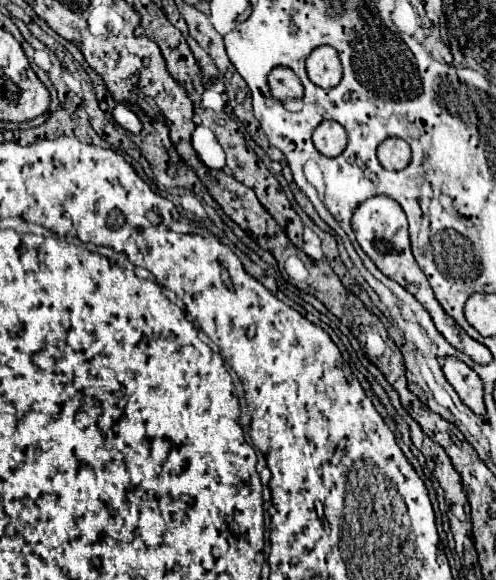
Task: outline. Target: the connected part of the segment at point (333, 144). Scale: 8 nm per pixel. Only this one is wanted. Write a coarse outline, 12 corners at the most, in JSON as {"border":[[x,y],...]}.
{"border":[[324,120],[312,140],[320,154],[334,158],[346,148],[346,130]]}

